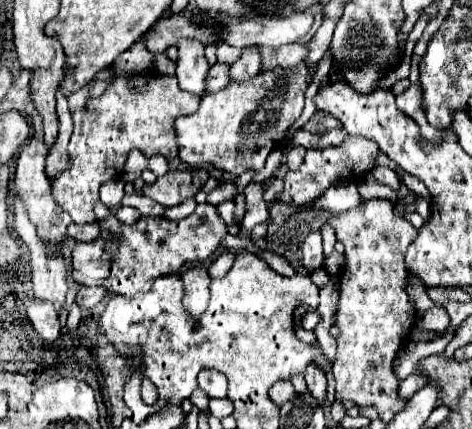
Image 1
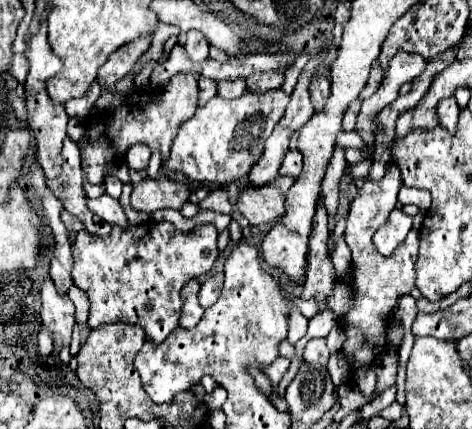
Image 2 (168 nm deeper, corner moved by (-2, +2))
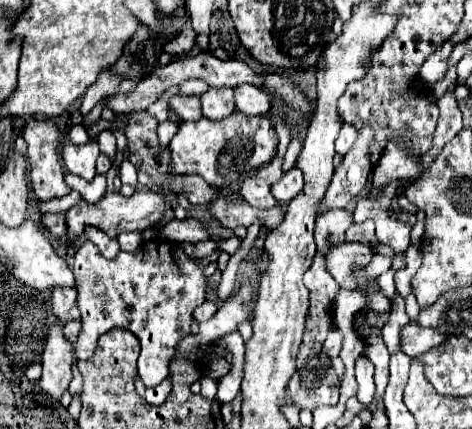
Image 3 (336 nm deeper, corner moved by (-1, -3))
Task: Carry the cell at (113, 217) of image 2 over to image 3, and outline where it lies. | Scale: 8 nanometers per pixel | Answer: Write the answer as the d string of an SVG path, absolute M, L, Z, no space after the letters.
M122 231L118 235L117 241L122 251L133 252L142 243L142 233L140 231Z

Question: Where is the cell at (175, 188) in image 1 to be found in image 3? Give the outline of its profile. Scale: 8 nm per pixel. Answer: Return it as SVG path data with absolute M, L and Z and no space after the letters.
M108 189L106 195L102 197L102 201L98 201L94 205L88 205L86 201L80 201L78 205L74 205L66 213L66 225L68 225L68 229L74 229L74 239L84 231L86 225L98 227L108 237L116 239L116 235L122 231L132 231L132 229L144 231L144 229L152 227L164 215L164 209L166 209L166 201L164 201L162 193L156 193L150 189L136 189L132 197L124 197L124 195Z

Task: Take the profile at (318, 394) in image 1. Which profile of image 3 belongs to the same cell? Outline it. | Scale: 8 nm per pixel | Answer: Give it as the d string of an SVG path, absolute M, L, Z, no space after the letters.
M332 329L332 331L328 333L328 337L326 337L326 341L324 341L324 349L322 349L322 351L324 351L330 359L334 359L334 357L338 357L340 347L342 347L342 335L340 335L338 329Z

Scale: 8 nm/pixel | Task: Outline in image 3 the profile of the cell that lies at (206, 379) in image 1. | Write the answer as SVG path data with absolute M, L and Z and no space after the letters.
M202 375L202 377L200 377L200 383L202 383L200 395L206 397L206 399L214 399L214 397L216 397L216 379L210 379L210 377Z

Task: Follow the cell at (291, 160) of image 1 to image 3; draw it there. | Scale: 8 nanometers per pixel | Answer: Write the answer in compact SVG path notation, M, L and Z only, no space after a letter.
M292 167L290 171L286 171L282 175L280 181L276 181L272 185L272 195L276 197L276 201L290 201L292 197L296 197L302 191L302 171L298 167Z

